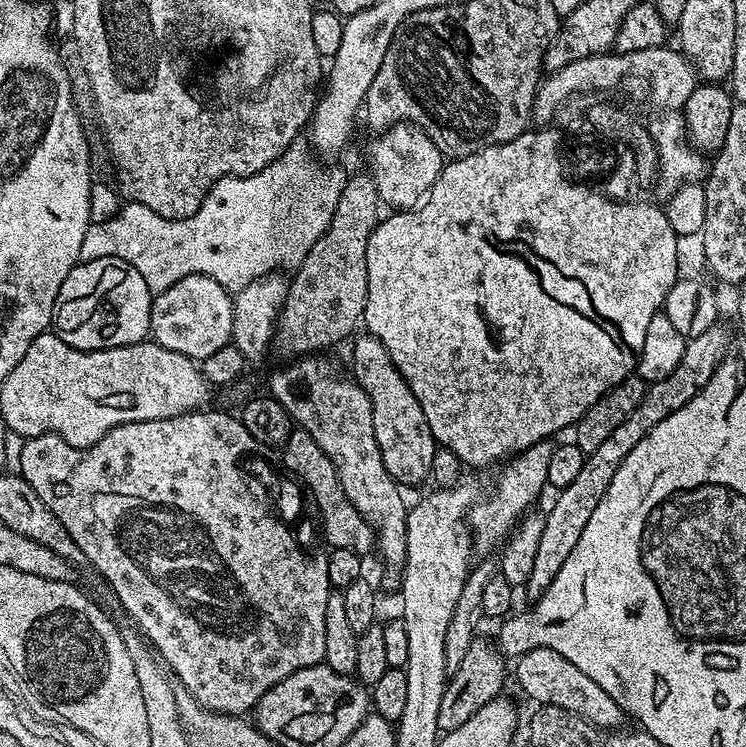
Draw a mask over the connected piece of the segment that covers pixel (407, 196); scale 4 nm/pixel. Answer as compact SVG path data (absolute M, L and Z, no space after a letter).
M396 124L375 137L376 141L368 148L368 164L372 180L376 183L376 193L385 205L392 210L411 210L421 203L431 192L434 182L440 176L446 163L445 153L415 124Z

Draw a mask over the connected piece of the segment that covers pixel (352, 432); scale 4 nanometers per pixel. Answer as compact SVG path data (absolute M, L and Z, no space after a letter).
M320 354L293 359L268 380L267 391L292 416L295 427L304 428L322 446L326 458L336 467L346 498L368 519L376 533L376 548L380 556L396 570L404 567L406 522L409 505L404 504L401 485L386 470L374 434L374 410L370 398L351 375L340 373L332 360Z

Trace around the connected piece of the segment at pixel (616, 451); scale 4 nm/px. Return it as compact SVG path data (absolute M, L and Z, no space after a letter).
M718 322L710 326L710 330L705 330L698 334L698 338L688 341L686 350L682 354L682 362L678 362L678 367L674 369L674 374L670 378L662 378L658 382L649 384L638 410L622 422L622 426L614 429L614 434L598 446L598 450L587 453L584 458L582 470L578 473L578 478L570 482L570 486L559 489L555 493L556 501L552 504L552 509L546 512L544 516L544 525L542 526L542 539L538 545L534 557L534 567L526 585L526 591L532 595L532 598L539 597L544 589L558 578L558 570L566 563L566 558L574 554L574 546L578 546L578 538L582 538L582 530L586 530L586 522L590 522L590 514L594 514L594 509L598 507L598 502L602 502L602 494L610 490L610 482L614 482L614 474L618 474L618 466L626 462L626 454L662 422L662 418L670 418L674 410L682 410L690 398L694 398L710 382L714 370L718 367L725 356L729 355L728 348L728 328L724 322Z

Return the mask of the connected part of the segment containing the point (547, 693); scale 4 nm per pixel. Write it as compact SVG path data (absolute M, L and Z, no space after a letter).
M532 648L524 656L515 661L516 680L520 683L520 688L532 700L537 700L537 705L543 706L562 706L562 710L570 710L578 714L586 722L590 722L599 728L616 730L621 727L620 724L626 720L626 713L594 682L594 678L589 678L587 674L582 674L574 662L566 662L558 650L549 648Z

